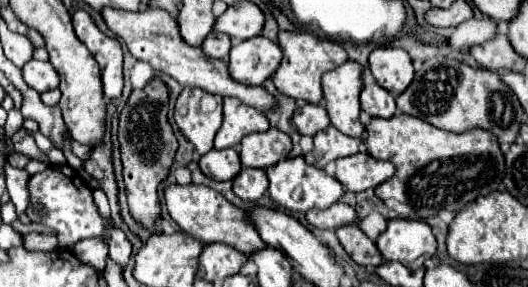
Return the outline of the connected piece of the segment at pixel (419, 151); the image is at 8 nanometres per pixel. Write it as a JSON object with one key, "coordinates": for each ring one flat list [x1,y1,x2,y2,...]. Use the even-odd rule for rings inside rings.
{"coordinates":[[397,112,389,120,373,118,365,126,367,152,377,160,395,164,395,174,375,188,381,200,395,198,409,204,419,218,437,216,441,210,459,212,475,198,491,194,501,186,505,156,495,134,489,130,469,130,465,134,443,132,429,122]]}

